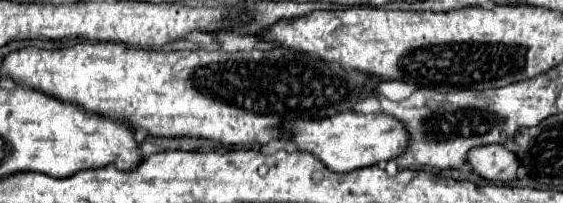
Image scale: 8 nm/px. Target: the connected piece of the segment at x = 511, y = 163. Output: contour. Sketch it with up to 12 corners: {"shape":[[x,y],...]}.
{"shape":[[503,145],[471,149],[467,163],[483,179],[513,181],[519,167]]}

